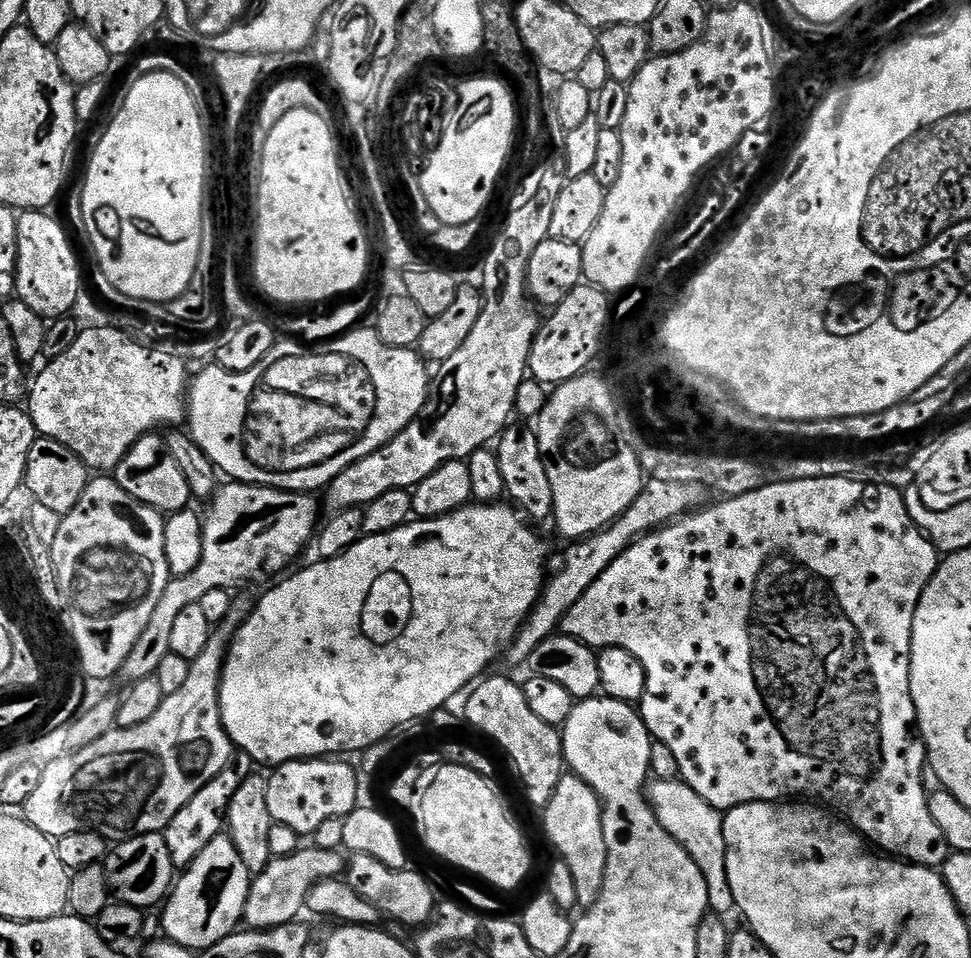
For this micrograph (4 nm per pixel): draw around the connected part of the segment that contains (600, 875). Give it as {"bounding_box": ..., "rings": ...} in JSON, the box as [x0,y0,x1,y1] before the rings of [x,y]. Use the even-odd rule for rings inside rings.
{"bounding_box":[542,774,606,906],"rings":[[[565,774],[554,790],[554,798],[542,810],[544,832],[556,847],[555,855],[570,866],[574,887],[578,889],[578,905],[591,906],[604,893],[606,882],[606,834],[602,834],[604,805],[598,794],[582,778]]]}

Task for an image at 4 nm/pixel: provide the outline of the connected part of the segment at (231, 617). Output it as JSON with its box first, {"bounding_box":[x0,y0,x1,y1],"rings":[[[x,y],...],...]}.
{"bounding_box":[22,599,253,842],"rings":[[[233,599],[230,614],[226,614],[222,623],[215,625],[206,650],[190,661],[186,683],[175,694],[165,696],[150,722],[129,728],[115,727],[98,738],[98,742],[90,742],[90,746],[82,746],[82,750],[72,754],[57,755],[56,760],[45,763],[42,782],[38,782],[34,794],[30,794],[28,801],[22,805],[23,819],[42,834],[53,838],[75,832],[97,832],[109,842],[119,842],[151,832],[163,833],[174,814],[178,814],[178,810],[182,810],[182,806],[186,806],[190,798],[206,786],[206,782],[213,780],[232,761],[234,745],[222,726],[220,679],[232,637],[244,625],[253,607],[251,599]]]}

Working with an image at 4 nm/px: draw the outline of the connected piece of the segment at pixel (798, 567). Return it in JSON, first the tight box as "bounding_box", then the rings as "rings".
{"bounding_box":[562,476,950,869],"rings":[[[835,476],[817,480],[784,480],[779,482],[780,484],[769,482],[750,494],[721,499],[719,501],[721,504],[710,505],[711,503],[709,503],[697,511],[680,517],[679,520],[673,520],[671,524],[665,524],[664,527],[649,532],[648,535],[640,537],[631,544],[618,558],[614,558],[614,562],[610,562],[610,566],[597,578],[594,586],[590,586],[590,590],[586,590],[586,594],[582,594],[582,598],[578,598],[578,602],[574,602],[574,606],[570,606],[562,625],[562,632],[563,635],[572,636],[597,650],[606,648],[630,650],[630,654],[634,654],[634,658],[638,658],[638,662],[642,662],[642,670],[646,670],[646,694],[639,702],[638,711],[644,720],[644,725],[648,728],[648,733],[652,735],[653,741],[659,747],[661,744],[676,759],[676,768],[680,771],[677,772],[679,779],[683,780],[685,784],[689,784],[694,790],[694,794],[702,794],[702,798],[706,798],[706,802],[710,802],[710,806],[714,806],[722,814],[750,802],[762,802],[763,800],[784,802],[789,798],[815,798],[827,805],[829,809],[839,813],[851,827],[864,837],[865,841],[871,842],[881,853],[909,864],[920,864],[924,868],[939,869],[947,862],[950,849],[948,839],[942,834],[938,822],[934,822],[934,818],[930,815],[929,793],[925,792],[922,782],[922,770],[926,767],[928,750],[925,748],[923,740],[920,739],[916,723],[916,707],[914,698],[910,694],[910,654],[912,653],[914,610],[918,610],[922,590],[926,590],[930,578],[936,573],[942,556],[937,552],[936,545],[932,543],[931,538],[924,535],[923,530],[914,522],[914,518],[910,518],[910,510],[906,506],[901,489],[892,488],[886,483],[863,484],[862,481],[856,479],[852,476]]]}

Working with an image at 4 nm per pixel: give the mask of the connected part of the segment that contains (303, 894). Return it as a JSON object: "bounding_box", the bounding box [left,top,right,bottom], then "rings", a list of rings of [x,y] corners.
{"bounding_box":[243,846,346,930],"rings":[[[304,846],[289,856],[272,858],[266,868],[254,876],[250,894],[246,898],[243,923],[252,930],[277,928],[293,923],[299,917],[296,915],[305,911],[304,903],[313,886],[323,880],[335,880],[345,875],[346,860],[340,855],[337,850]]]}

